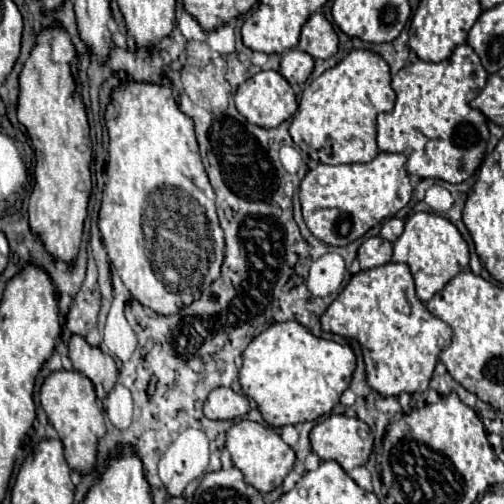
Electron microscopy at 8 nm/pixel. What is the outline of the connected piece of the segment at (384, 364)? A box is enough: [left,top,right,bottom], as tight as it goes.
[321,262,451,396]

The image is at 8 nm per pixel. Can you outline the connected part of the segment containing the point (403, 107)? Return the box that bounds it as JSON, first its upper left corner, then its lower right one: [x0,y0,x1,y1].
[377,44,489,184]

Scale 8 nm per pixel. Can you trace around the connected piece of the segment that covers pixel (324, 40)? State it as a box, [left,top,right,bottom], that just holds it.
[297,12,339,58]

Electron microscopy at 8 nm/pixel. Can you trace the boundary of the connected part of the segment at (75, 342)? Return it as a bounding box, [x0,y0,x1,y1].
[69,336,117,400]

